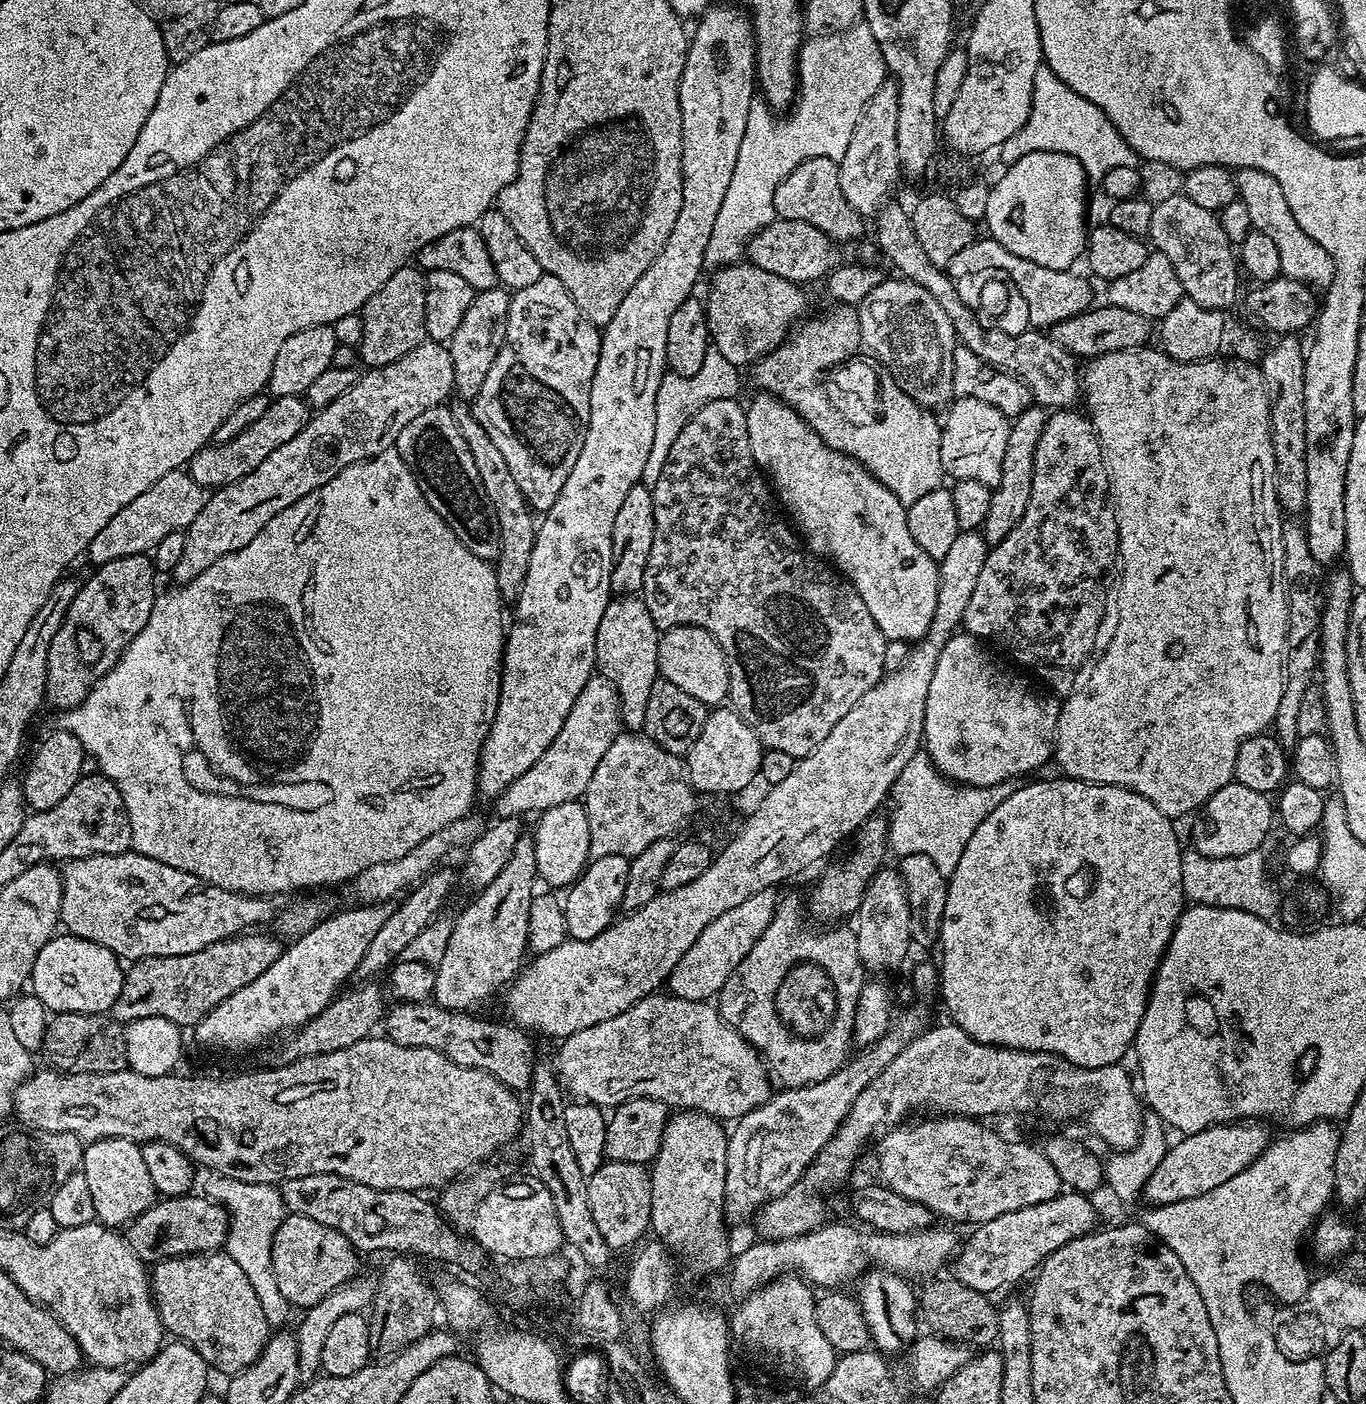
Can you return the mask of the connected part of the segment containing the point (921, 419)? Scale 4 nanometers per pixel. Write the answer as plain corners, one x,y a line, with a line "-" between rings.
836,306
833,309
817,320
805,319
795,329
796,337
794,332
791,338
751,365
750,372
760,387
757,389
790,405
826,446
857,460
898,498
900,504
907,506
918,502
918,498
930,494
930,490
941,487
943,480
940,479
946,476
940,449
941,421
935,420
931,411
921,408
914,398
902,391
895,393
893,404
883,405
884,413
873,424
855,424
840,413
843,411
828,397
822,377
830,366
855,357
862,345
856,308

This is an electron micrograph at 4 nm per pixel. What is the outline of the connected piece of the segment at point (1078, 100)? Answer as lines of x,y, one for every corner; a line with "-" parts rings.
1041,64
1034,76
1034,94
1031,95
1032,112
1017,134
1001,145
1003,151
1014,150
1019,155
1034,152
1065,153
1083,166
1092,182
1103,181
1104,175
1114,166
1137,167
1138,157
1132,147
1120,136
1120,131
1106,118
1108,108
1103,102
1095,104
1082,98
1068,86
1048,65

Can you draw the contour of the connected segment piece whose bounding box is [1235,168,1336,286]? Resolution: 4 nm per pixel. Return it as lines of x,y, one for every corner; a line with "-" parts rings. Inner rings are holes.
1241,168
1235,177
1238,199
1246,206
1246,210
1250,210
1253,229
1266,234
1278,246
1281,273
1289,280
1300,280
1309,286
1331,284
1336,267
1330,254
1326,254
1326,250
1322,250
1322,246
1318,246
1318,242
1314,242
1314,238
1310,238
1302,226
1298,226
1298,218
1290,214
1286,194
1282,194
1282,186
1278,186
1276,179
1257,168

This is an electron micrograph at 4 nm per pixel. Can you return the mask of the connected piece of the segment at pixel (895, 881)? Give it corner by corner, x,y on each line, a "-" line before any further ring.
895,867
879,868
872,875
868,889
854,917
854,931
858,942
858,954
865,969
872,974
888,974
904,964
908,951
914,948
910,902
904,879

